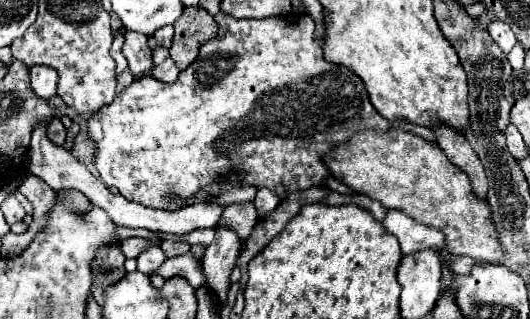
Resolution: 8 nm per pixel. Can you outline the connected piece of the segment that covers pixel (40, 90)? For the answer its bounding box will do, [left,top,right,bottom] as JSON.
[29,66,57,98]

